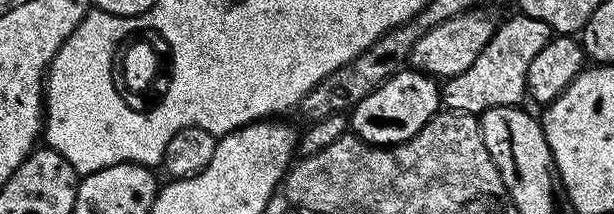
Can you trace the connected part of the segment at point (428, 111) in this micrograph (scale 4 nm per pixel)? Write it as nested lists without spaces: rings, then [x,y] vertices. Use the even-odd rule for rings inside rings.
[[[400,70],[390,76],[384,84],[377,86],[373,94],[369,94],[350,109],[349,128],[367,144],[376,146],[400,144],[413,138],[413,134],[417,134],[417,130],[425,126],[425,122],[433,119],[440,108],[441,84],[436,77],[421,71]]]

